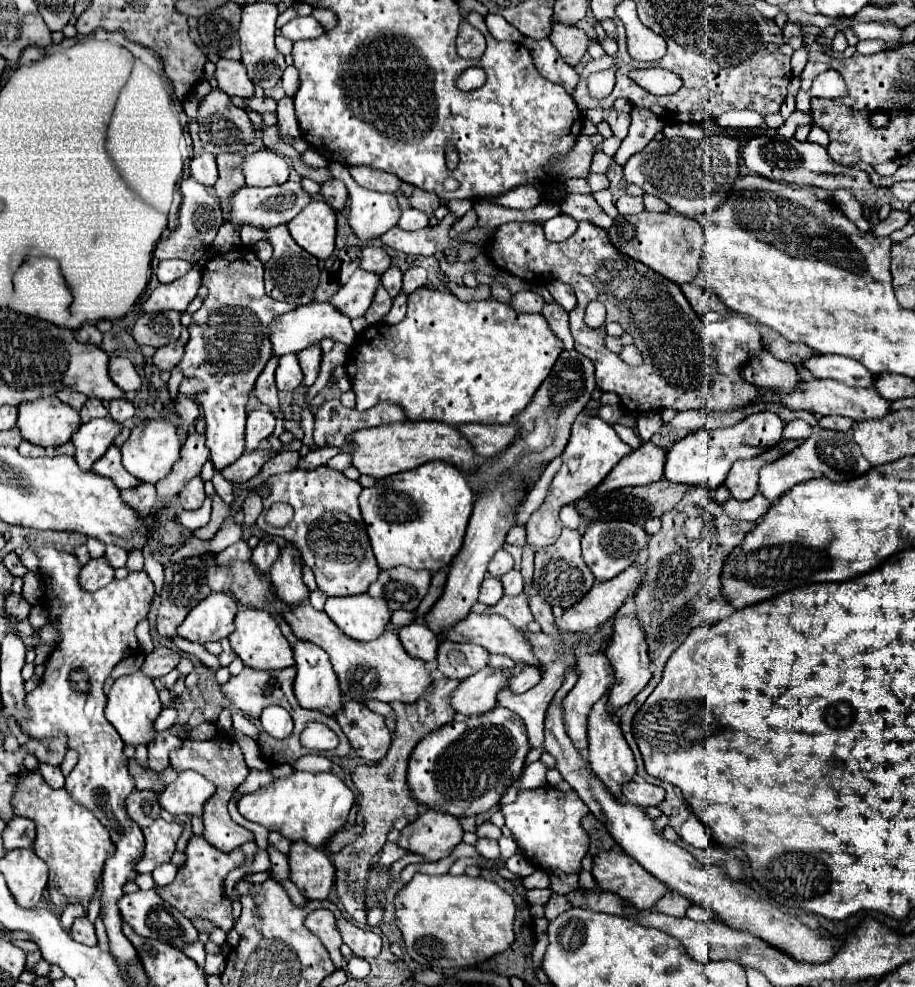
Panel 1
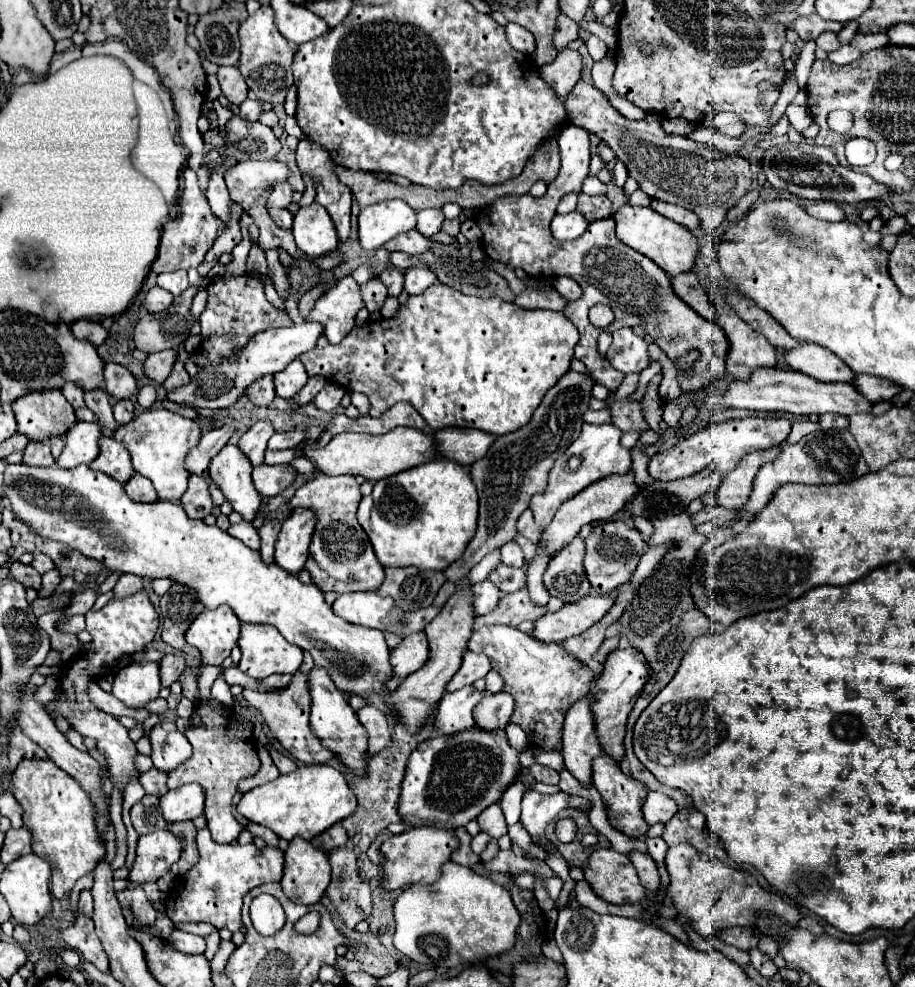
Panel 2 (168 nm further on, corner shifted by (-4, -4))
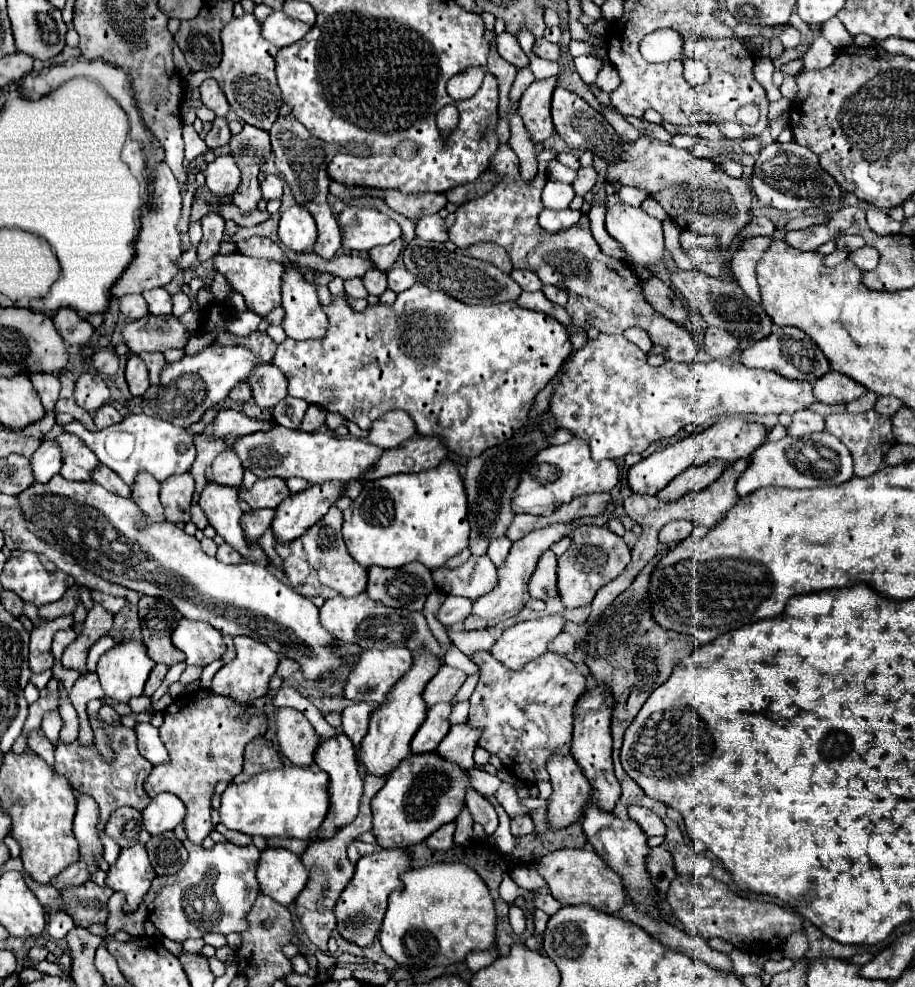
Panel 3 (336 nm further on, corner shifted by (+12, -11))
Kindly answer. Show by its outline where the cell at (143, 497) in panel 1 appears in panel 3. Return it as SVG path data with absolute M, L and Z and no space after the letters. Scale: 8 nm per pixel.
M98 464L96 470L92 470L92 480L110 490L112 494L130 498L130 488L124 484L124 480L118 474L114 474L114 470L108 470L104 464Z

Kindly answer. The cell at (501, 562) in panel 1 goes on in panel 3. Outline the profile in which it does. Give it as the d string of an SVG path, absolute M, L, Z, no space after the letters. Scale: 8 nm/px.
M500 536L500 538L496 538L496 540L492 540L492 542L490 542L490 546L488 546L488 552L486 552L486 554L490 556L490 560L492 560L496 566L500 566L500 564L504 562L504 558L508 556L510 546L512 546L510 538L508 538L508 536Z

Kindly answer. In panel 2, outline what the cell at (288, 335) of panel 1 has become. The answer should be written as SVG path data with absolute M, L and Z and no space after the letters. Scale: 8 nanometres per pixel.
M304 321L300 325L292 327L276 327L264 331L264 335L256 335L242 351L230 361L222 363L212 363L206 369L200 369L198 375L184 387L168 393L168 399L180 405L194 405L194 407L204 407L204 409L218 409L218 407L228 407L232 405L244 391L246 387L264 377L264 375L274 375L282 371L292 359L302 355L304 351L310 351L316 347L316 341L322 335L320 323Z

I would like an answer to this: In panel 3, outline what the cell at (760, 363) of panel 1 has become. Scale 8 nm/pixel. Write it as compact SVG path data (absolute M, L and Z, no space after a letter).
M708 326L704 332L704 348L712 358L728 358L738 350L738 340L722 328Z

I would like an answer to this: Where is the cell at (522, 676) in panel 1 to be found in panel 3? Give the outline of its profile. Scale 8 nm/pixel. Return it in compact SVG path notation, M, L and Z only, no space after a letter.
M468 724L452 726L450 732L440 742L440 746L436 748L436 754L448 758L450 762L456 762L462 770L470 770L474 766L472 754L478 744L478 738L480 738L480 730Z

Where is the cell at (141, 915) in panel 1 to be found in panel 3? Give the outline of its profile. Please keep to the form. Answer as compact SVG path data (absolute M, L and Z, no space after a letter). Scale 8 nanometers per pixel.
M84 882L84 886L68 886L58 890L62 896L62 906L64 912L74 920L76 926L88 928L92 924L106 924L108 918L108 896L112 894L112 890L108 886L98 886L96 882Z

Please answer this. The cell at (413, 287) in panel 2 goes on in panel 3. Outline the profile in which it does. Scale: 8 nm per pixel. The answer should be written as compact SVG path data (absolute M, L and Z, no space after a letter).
M392 268L386 276L388 276L388 288L394 290L396 294L408 290L416 282L416 278L408 270L400 270L400 268Z

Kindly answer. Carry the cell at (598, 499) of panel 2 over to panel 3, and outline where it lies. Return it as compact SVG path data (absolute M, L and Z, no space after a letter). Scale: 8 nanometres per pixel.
M552 524L552 526L546 526L546 528L540 528L540 530L534 530L530 534L526 534L524 538L516 540L510 548L510 554L508 558L504 560L502 568L498 566L498 584L492 592L480 596L478 600L474 600L474 606L472 606L472 614L464 620L464 630L482 630L482 628L490 628L498 622L504 622L512 616L516 616L526 600L528 600L528 580L532 576L532 572L536 570L536 562L538 562L538 556L548 550L554 542L558 542L560 538L564 538L566 534L570 532L570 524Z

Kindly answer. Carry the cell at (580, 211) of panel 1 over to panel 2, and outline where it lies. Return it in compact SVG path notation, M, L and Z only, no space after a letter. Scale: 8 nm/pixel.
M584 193L578 195L576 211L582 213L584 219L588 219L588 223L598 221L598 219L608 219L614 213L608 197L590 197L590 195L584 195Z

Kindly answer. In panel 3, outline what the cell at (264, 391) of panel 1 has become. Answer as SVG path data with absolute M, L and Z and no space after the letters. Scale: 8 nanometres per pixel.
M242 382L240 386L236 386L236 390L232 390L230 398L232 398L234 402L240 402L240 404L248 402L248 400L252 398L252 392L250 392L250 386L248 386L246 382Z

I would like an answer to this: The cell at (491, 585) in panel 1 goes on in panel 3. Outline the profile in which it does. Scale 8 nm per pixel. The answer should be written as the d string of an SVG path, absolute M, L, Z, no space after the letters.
M446 596L444 604L438 608L436 618L442 626L452 626L462 622L472 610L472 600L462 596Z

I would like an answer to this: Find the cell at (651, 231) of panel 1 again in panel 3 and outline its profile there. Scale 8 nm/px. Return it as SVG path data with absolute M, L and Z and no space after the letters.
M626 204L608 206L606 208L606 230L614 240L618 240L626 248L626 262L630 266L654 268L662 260L662 254L664 254L662 222L648 216L642 208L634 208L634 206L626 206Z

